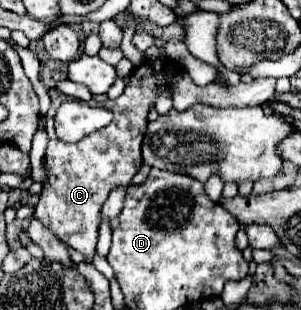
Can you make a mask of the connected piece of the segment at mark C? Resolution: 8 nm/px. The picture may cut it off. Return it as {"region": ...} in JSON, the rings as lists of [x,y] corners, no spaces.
{"region":[[[144,60],[138,68],[130,74],[130,84],[126,86],[124,94],[116,100],[110,100],[110,108],[114,112],[112,124],[106,128],[82,138],[76,144],[66,144],[58,140],[54,134],[54,114],[60,108],[62,102],[70,100],[66,94],[62,94],[56,88],[50,88],[50,108],[46,112],[46,130],[50,136],[50,144],[46,148],[44,166],[48,172],[48,182],[44,184],[44,190],[40,194],[40,202],[36,204],[36,218],[40,222],[50,224],[50,230],[54,234],[60,234],[60,238],[74,250],[92,256],[96,250],[98,240],[98,224],[100,224],[100,212],[102,204],[106,202],[108,194],[118,186],[128,186],[132,176],[142,166],[143,159],[141,145],[148,126],[148,112],[156,104],[156,98],[160,96],[160,90],[166,88],[172,92],[174,76],[180,72],[180,66],[172,60],[166,60],[162,66],[162,72],[156,72],[150,60]]]}

